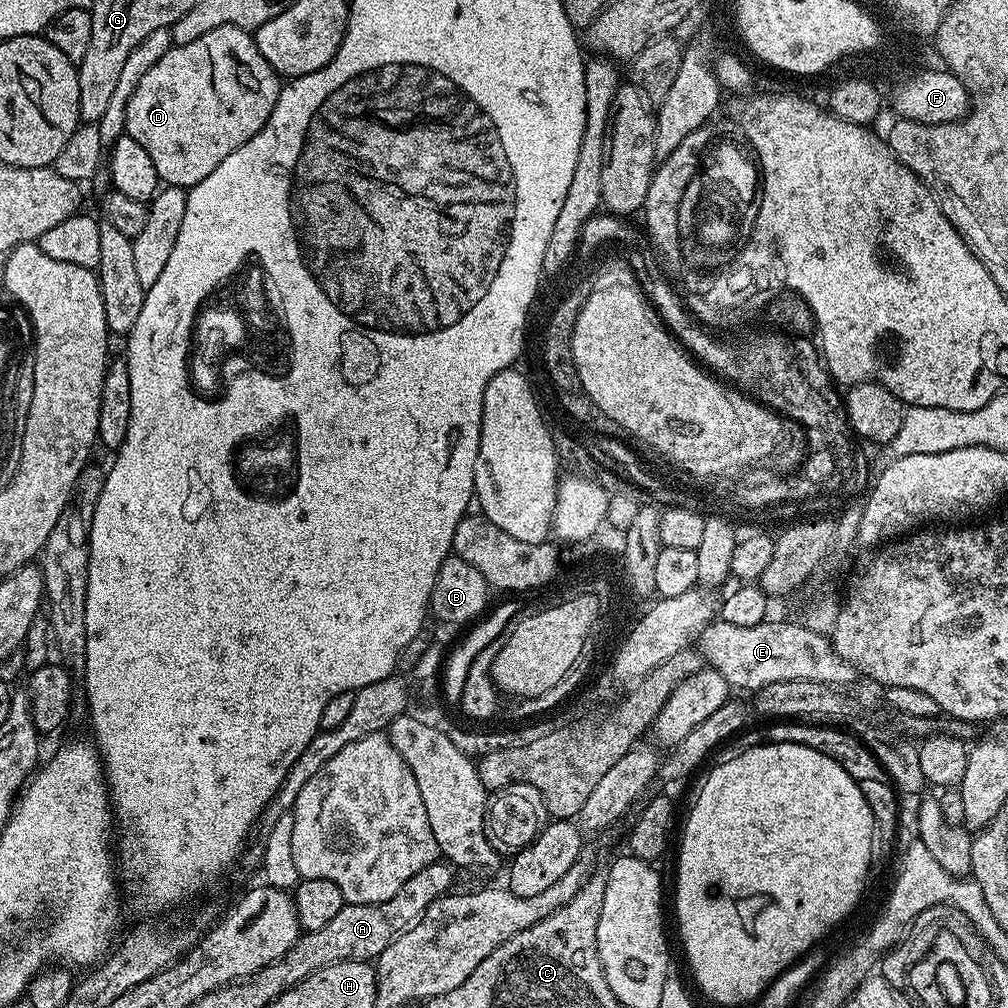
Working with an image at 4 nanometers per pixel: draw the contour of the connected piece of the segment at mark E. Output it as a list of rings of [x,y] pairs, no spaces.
[[[716,618],[707,624],[698,637],[698,651],[704,657],[707,667],[718,670],[722,678],[733,689],[752,688],[759,690],[770,686],[774,682],[794,682],[794,678],[810,678],[810,682],[822,682],[833,686],[848,686],[852,679],[857,679],[856,669],[850,666],[837,654],[831,639],[822,633],[815,633],[802,622],[791,624],[788,620],[769,618],[758,626],[730,626],[730,622]]]

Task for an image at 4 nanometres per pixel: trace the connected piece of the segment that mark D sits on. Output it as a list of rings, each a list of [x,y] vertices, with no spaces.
[[[218,26],[218,30],[210,30],[210,34],[202,34],[202,38],[196,39],[195,42],[173,46],[169,52],[162,54],[162,58],[158,58],[158,63],[148,73],[142,74],[142,82],[138,82],[138,90],[130,94],[130,102],[126,106],[124,130],[126,135],[134,138],[134,142],[142,145],[142,150],[146,150],[146,154],[150,154],[150,162],[154,162],[154,170],[160,175],[165,185],[187,190],[193,188],[198,182],[202,182],[202,178],[206,178],[206,174],[210,174],[210,170],[214,170],[214,166],[218,166],[222,158],[234,154],[238,146],[242,146],[250,138],[254,138],[254,134],[262,130],[262,126],[268,121],[278,102],[281,87],[281,77],[272,69],[270,62],[262,58],[262,50],[258,50],[251,31],[234,26]]]

